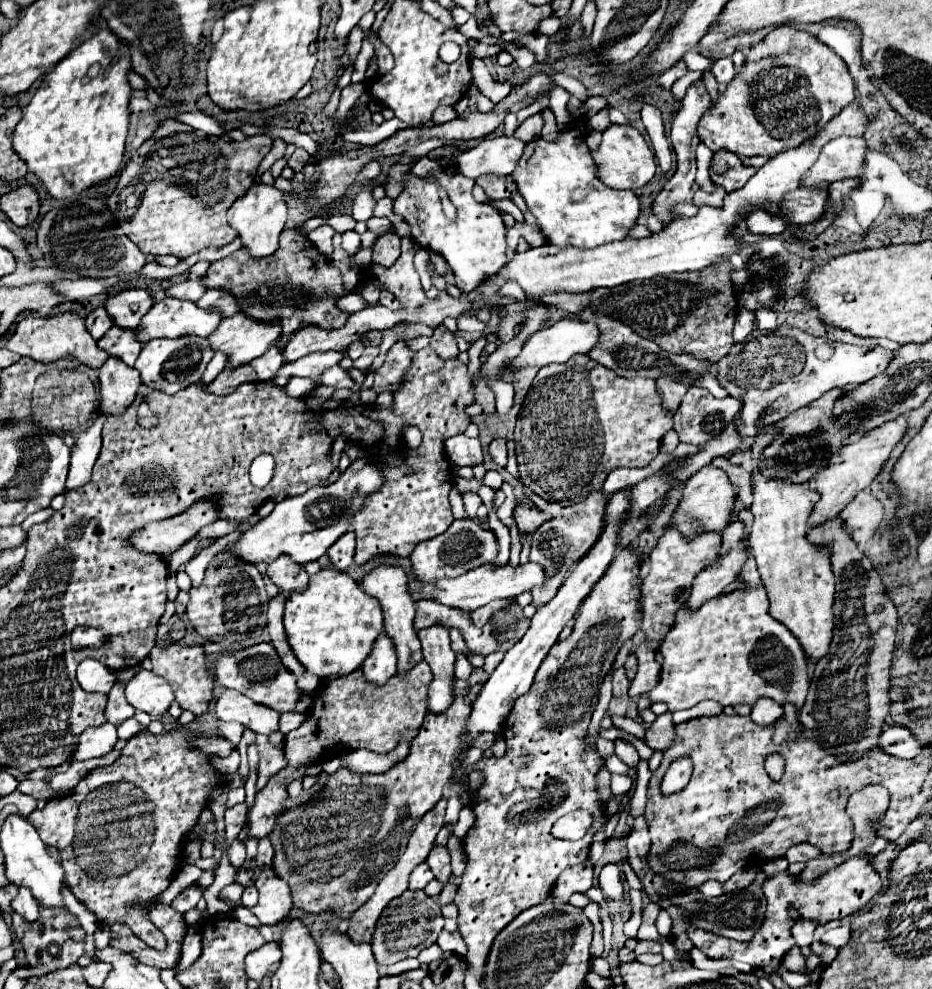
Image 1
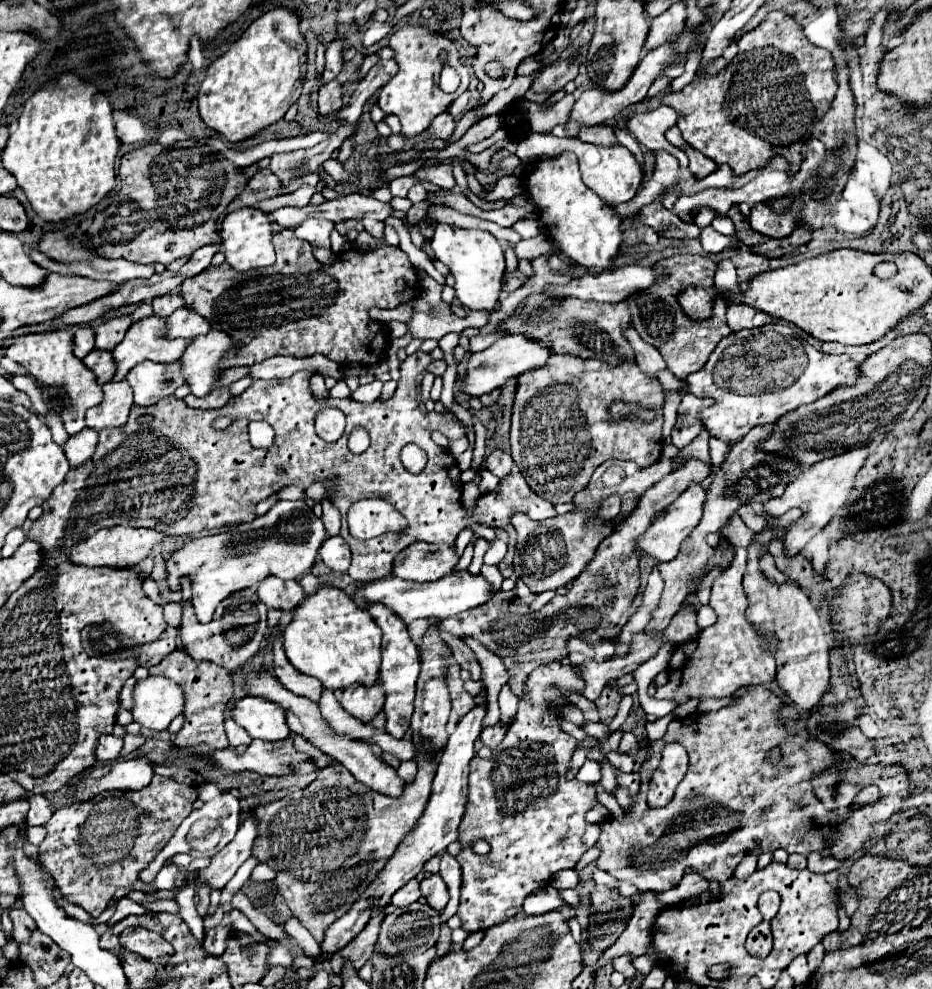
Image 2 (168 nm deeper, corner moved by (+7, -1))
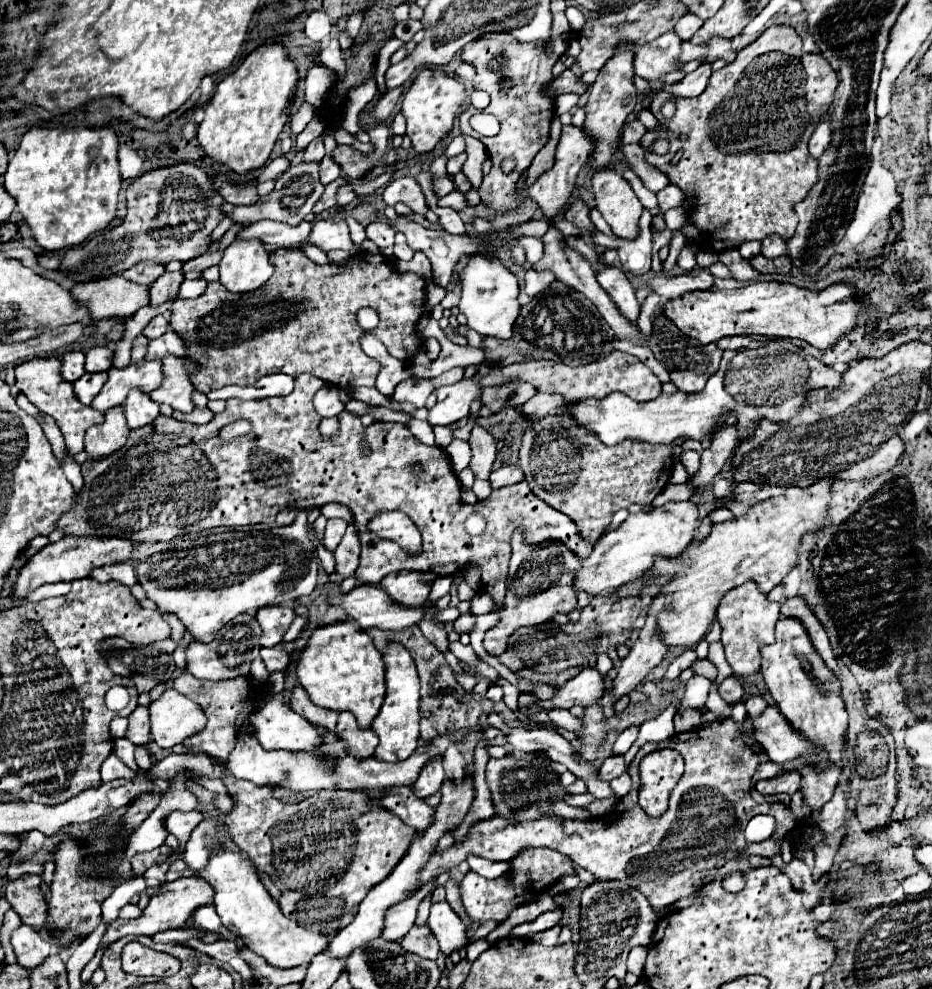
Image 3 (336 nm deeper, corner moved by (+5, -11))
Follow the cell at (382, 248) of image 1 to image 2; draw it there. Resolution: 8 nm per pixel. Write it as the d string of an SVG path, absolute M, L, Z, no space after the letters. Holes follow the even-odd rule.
M292 229L280 231L274 235L276 247L276 263L264 269L250 269L246 273L236 273L228 269L228 265L208 267L196 277L184 279L180 287L180 295L184 297L184 307L200 313L212 329L220 329L228 333L238 347L238 351L228 353L218 369L230 367L250 367L274 355L288 355L288 357L310 357L310 355L326 355L328 359L350 365L374 365L382 361L384 351L388 347L390 335L388 331L372 331L378 321L368 317L370 307L378 309L394 309L402 303L410 303L420 295L420 275L410 263L408 255L392 245L378 245L370 251L346 249L342 251L332 265L322 265L314 259L312 247L308 241L302 241L294 235Z

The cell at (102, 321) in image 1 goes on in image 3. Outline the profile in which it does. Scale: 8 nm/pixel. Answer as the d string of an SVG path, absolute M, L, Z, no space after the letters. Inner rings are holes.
M70 351L62 355L62 377L70 383L74 383L82 373L86 373L84 369L84 353L82 351Z

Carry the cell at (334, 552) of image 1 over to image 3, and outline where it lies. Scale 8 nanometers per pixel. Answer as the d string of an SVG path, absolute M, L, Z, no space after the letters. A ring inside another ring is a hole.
M348 525L346 535L342 537L338 549L334 551L336 559L336 573L340 577L352 577L356 567L358 567L358 557L360 557L360 541L358 541L358 531L354 525Z

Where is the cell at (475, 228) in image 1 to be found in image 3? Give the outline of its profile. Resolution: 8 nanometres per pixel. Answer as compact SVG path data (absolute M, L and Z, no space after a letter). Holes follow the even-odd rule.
M492 253L470 255L466 267L460 271L462 299L458 309L468 317L468 327L480 335L490 335L498 339L510 339L514 321L520 313L518 305L518 279L510 273L502 261Z

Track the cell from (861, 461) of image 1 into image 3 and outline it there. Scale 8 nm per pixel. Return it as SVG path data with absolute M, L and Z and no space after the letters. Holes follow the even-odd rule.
M830 477L816 481L806 489L786 487L782 495L770 497L750 507L744 517L716 523L702 543L690 543L690 547L686 547L680 557L658 557L652 573L626 583L624 587L618 587L614 595L654 597L658 591L664 591L668 597L668 615L660 615L658 619L658 625L666 635L664 643L684 647L696 645L708 633L716 617L716 605L726 591L752 579L758 583L762 593L770 593L772 587L776 587L796 567L804 535L818 533L828 521L828 505L832 499L834 483L836 479ZM652 575L658 575L660 579L654 585L646 585L646 577Z

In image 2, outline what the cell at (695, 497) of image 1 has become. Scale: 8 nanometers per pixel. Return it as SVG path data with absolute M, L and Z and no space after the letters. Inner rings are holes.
M696 483L690 485L666 511L662 511L660 515L654 517L650 527L636 539L636 549L650 555L650 557L654 557L656 561L672 561L678 555L682 541L698 525L700 513L702 513L702 503L704 503L704 489Z

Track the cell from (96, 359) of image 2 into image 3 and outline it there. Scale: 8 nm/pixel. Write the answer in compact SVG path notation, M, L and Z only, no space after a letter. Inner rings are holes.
M104 371L100 373L84 373L78 381L74 381L74 391L76 391L76 397L84 403L84 405L90 405L94 401L94 397L102 391L104 383L106 383L108 375Z

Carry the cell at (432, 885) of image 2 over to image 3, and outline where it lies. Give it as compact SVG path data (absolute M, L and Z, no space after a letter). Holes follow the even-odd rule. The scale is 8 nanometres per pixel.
M446 901L432 903L428 925L430 925L432 933L436 935L444 955L450 955L452 951L456 951L468 943L466 925L462 923L462 919L454 913L454 909Z

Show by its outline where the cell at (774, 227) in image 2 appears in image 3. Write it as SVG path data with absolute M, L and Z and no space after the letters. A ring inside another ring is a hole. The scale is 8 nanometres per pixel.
M768 235L766 239L762 239L762 255L770 259L786 255L786 241L782 241L780 235Z

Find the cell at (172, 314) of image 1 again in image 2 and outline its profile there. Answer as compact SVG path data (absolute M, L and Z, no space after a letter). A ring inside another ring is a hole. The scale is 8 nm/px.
M148 317L134 325L130 325L124 341L116 345L112 351L116 373L112 381L126 379L126 373L142 361L154 361L154 363L174 363L180 359L180 353L184 353L184 345L188 341L166 341L164 335L166 319L162 317Z

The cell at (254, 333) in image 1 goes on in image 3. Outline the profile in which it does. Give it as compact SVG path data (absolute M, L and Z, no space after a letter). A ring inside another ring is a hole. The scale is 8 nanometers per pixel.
M174 355L162 359L162 365L164 365L164 383L158 389L154 389L150 397L156 403L168 403L176 411L190 413L194 409L192 401L194 385L190 377L200 365L190 357L174 357Z

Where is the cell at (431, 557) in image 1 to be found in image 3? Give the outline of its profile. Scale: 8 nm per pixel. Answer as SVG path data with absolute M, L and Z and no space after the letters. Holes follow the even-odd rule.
M394 571L386 575L380 585L388 591L388 595L394 601L402 605L418 607L428 599L432 591L432 583L424 581L422 577L424 577L422 571Z

